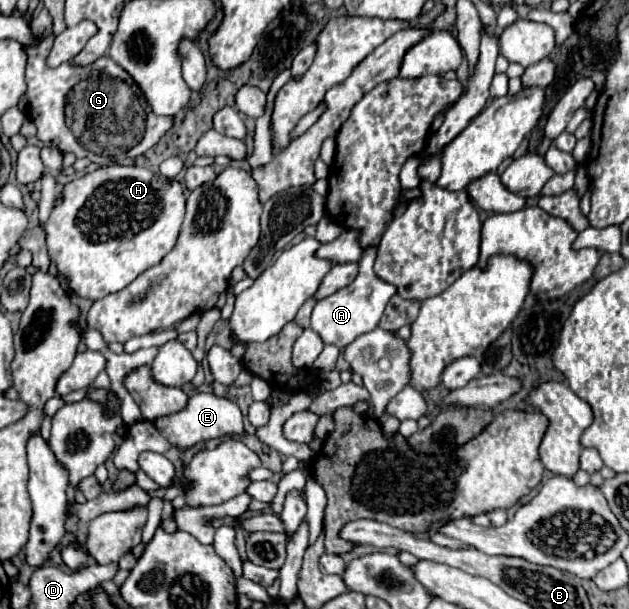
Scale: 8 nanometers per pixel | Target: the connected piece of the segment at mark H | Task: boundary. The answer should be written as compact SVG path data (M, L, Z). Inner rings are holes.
M111 164L85 174L63 188L63 202L53 208L47 220L47 248L59 274L69 280L69 288L83 298L99 300L129 286L145 270L157 266L169 254L181 232L185 218L185 190L181 182L167 180L141 166Z

